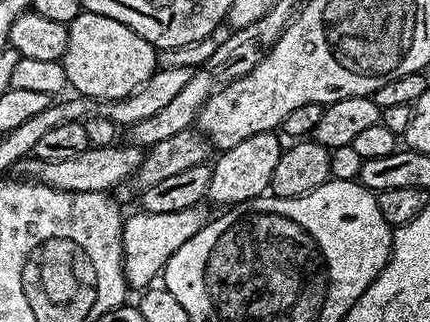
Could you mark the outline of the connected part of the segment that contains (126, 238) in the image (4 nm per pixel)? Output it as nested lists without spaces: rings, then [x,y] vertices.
[[[204,207],[188,208],[171,214],[151,214],[144,210],[137,210],[133,217],[124,221],[121,230],[121,251],[125,265],[125,283],[130,289],[144,290],[154,283],[153,280],[165,271],[165,263],[172,258],[175,250],[183,246],[207,222]]]

